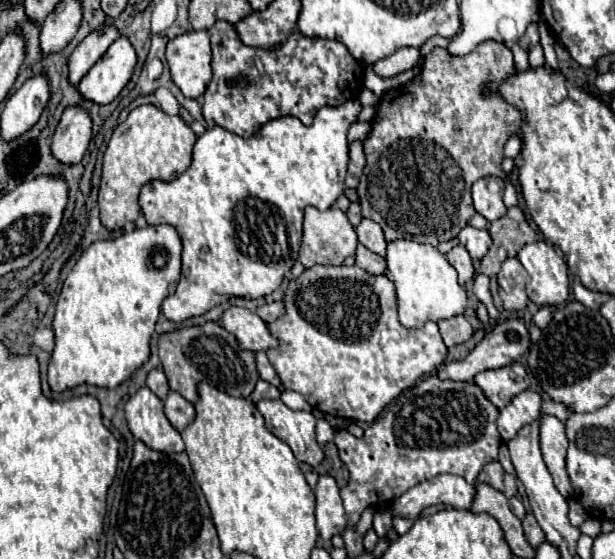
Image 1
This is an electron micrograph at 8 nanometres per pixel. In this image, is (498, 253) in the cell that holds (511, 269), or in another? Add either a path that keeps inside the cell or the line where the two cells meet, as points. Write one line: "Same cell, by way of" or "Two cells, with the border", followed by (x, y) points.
Two cells, with the border (503, 306), (501, 296), (499, 295), (499, 284), (497, 281), (497, 275), (500, 273), (500, 270), (502, 269), (502, 264), (508, 258), (517, 257)

